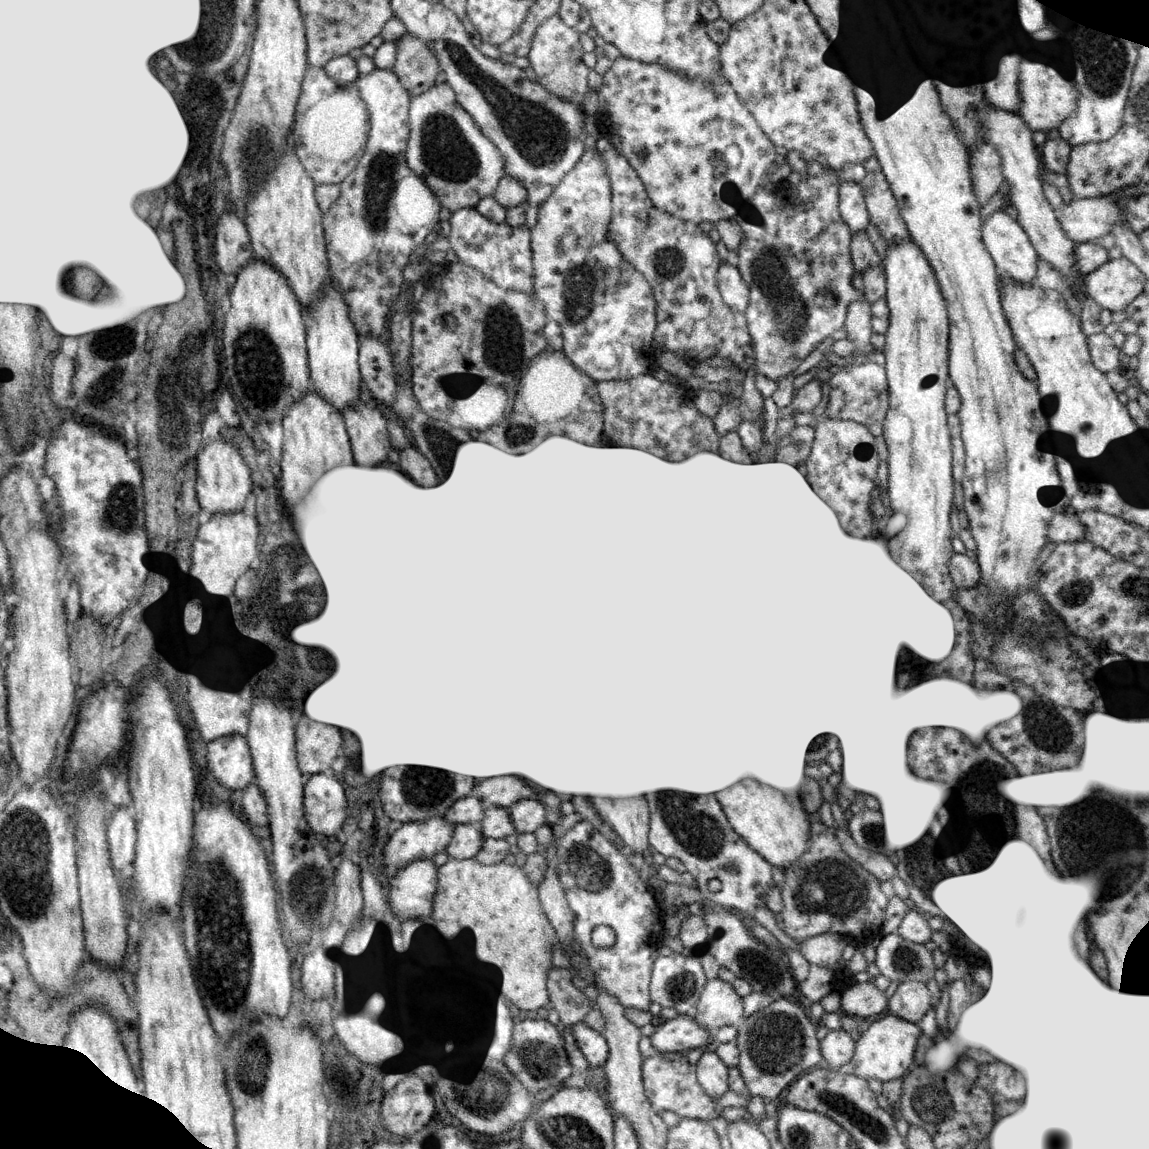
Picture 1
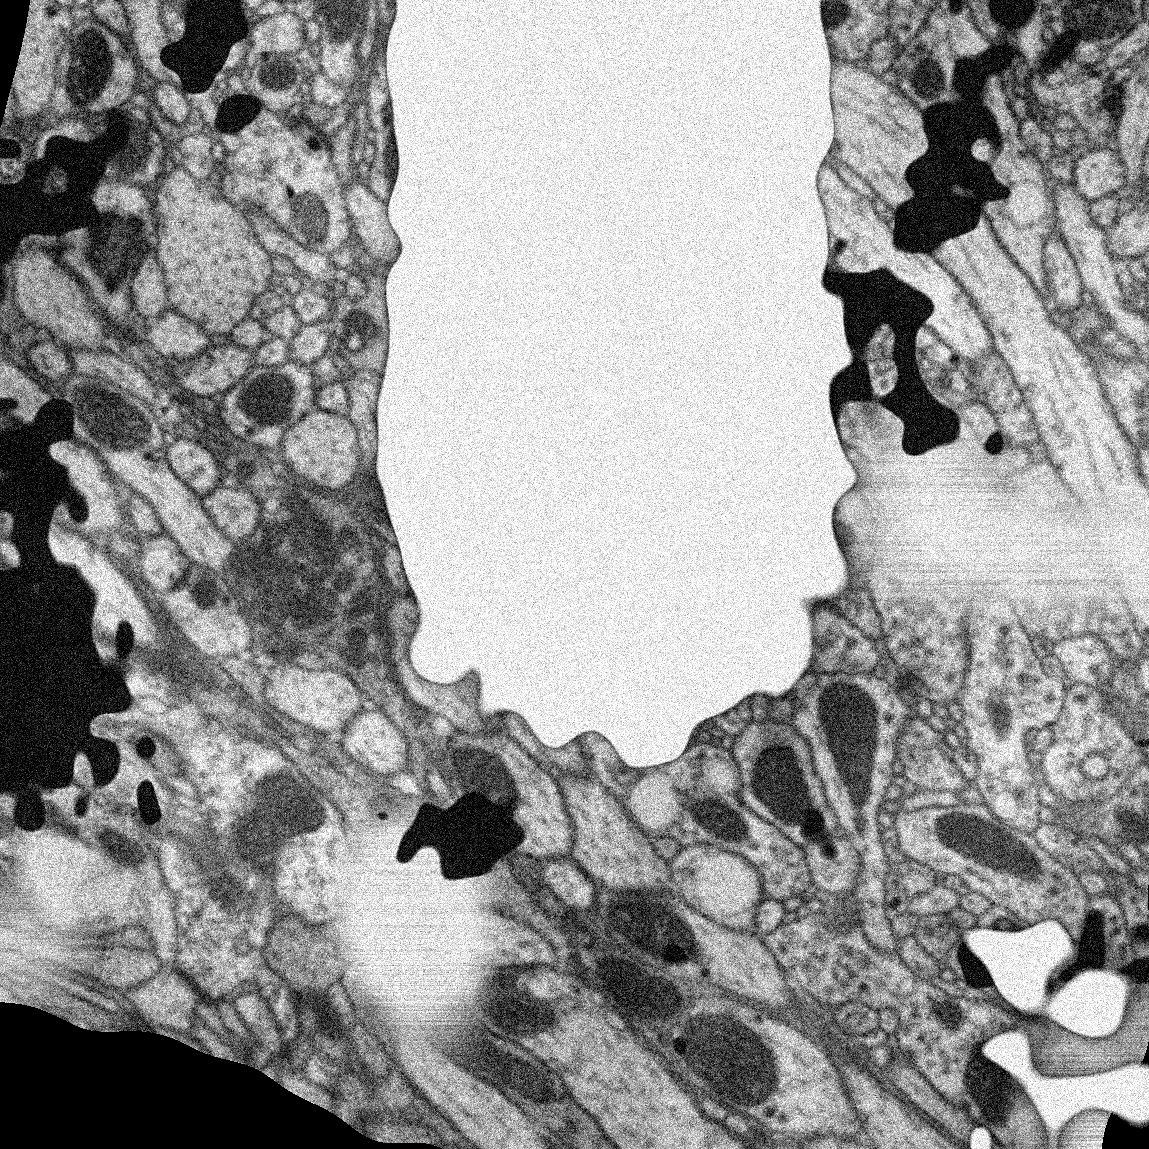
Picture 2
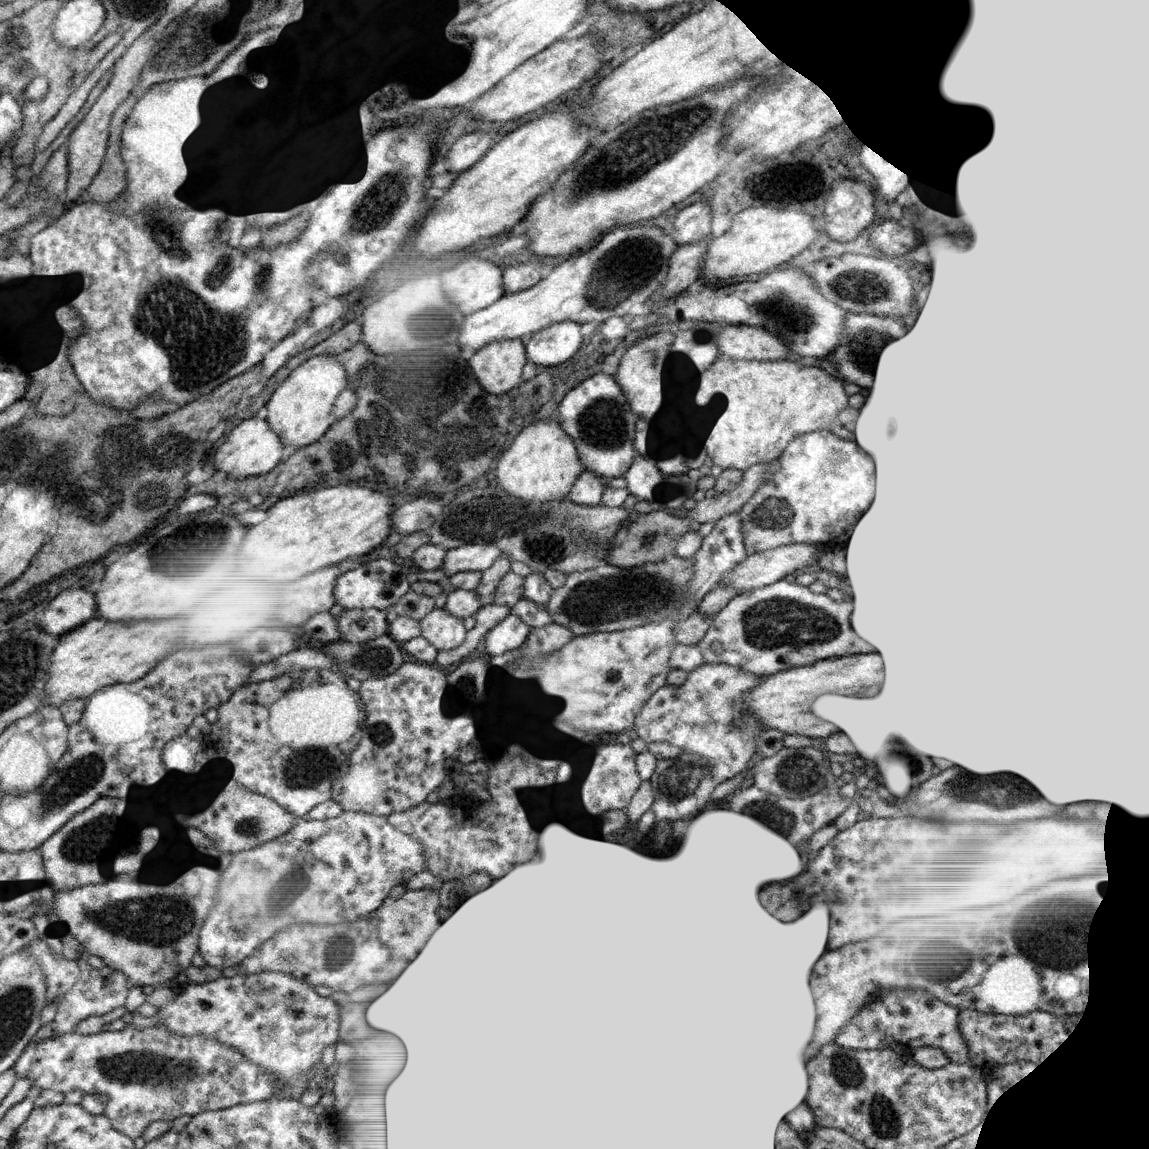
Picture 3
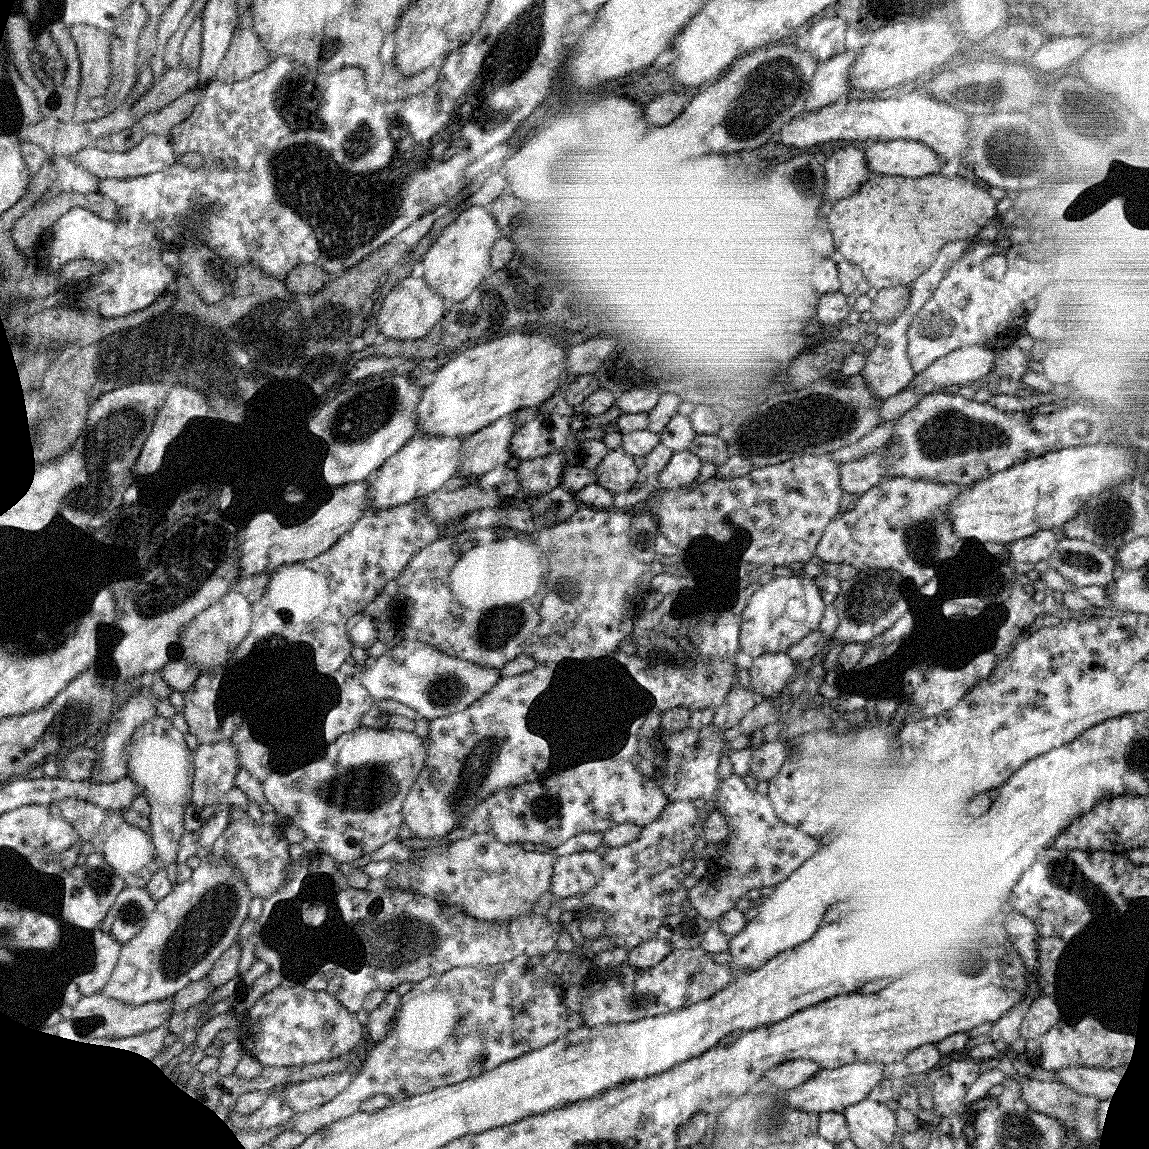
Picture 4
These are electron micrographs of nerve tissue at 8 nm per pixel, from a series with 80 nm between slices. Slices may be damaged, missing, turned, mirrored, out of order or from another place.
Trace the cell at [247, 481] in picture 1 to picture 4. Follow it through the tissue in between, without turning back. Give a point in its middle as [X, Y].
[410, 311]

